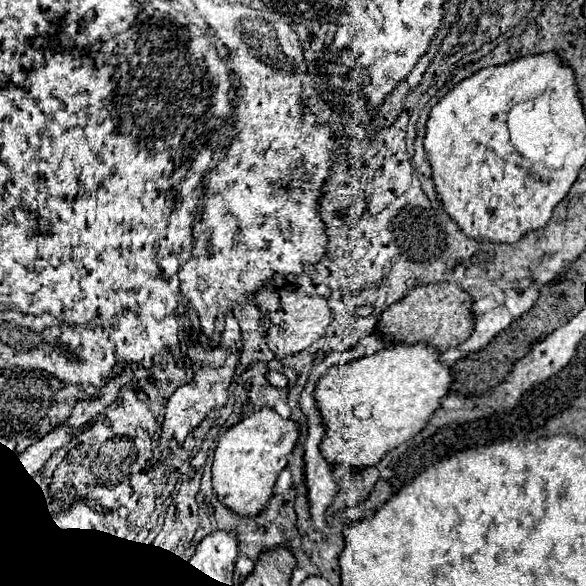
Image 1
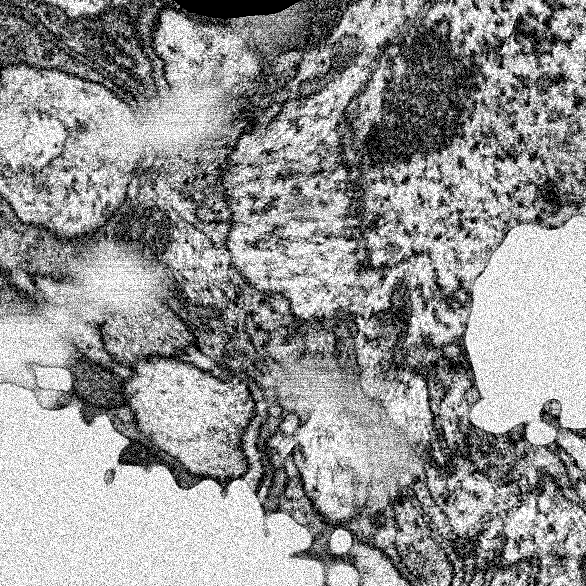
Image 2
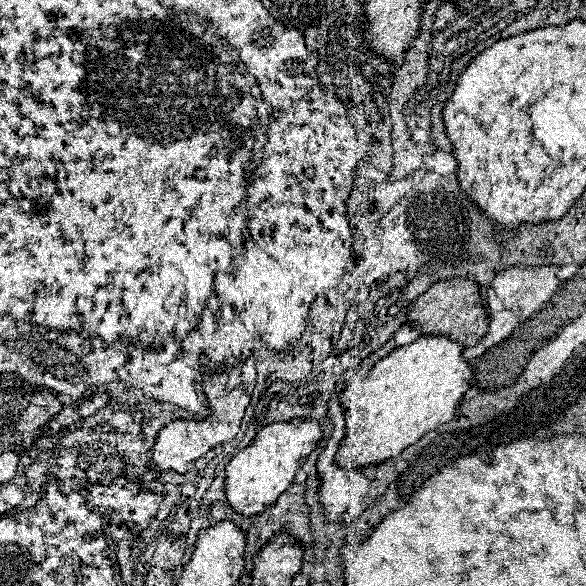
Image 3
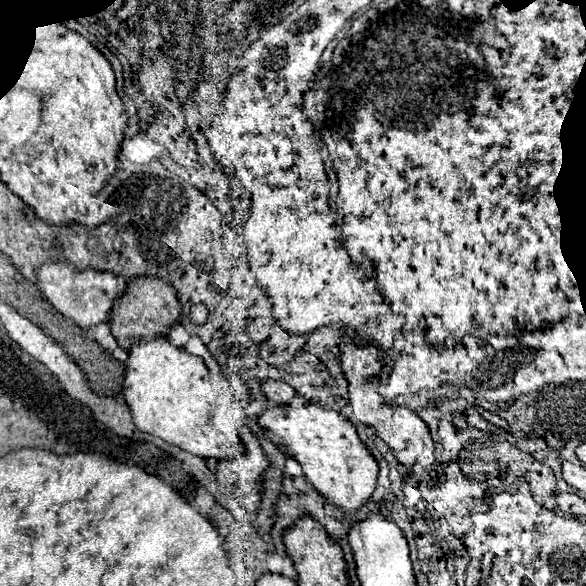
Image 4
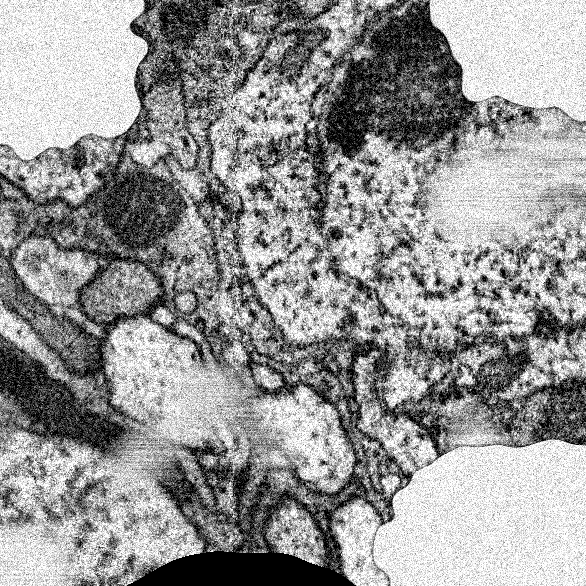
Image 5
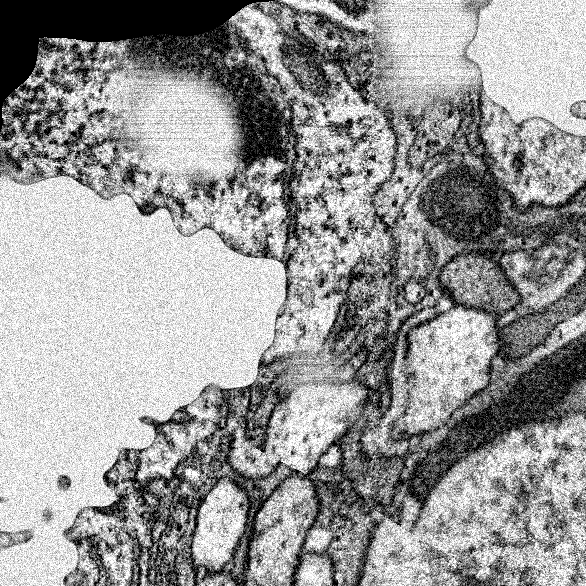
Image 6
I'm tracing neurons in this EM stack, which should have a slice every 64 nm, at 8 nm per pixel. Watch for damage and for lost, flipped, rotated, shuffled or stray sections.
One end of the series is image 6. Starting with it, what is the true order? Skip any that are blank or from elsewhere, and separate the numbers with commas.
6, 5, 4, 3, 2, 1

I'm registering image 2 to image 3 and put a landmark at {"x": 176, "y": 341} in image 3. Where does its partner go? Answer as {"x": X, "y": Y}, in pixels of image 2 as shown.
{"x": 425, "y": 298}

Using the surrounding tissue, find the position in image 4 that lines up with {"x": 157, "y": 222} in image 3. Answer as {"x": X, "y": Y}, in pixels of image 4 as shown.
{"x": 420, "y": 220}

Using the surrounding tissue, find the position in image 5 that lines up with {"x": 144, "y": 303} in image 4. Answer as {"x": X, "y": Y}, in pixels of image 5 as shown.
{"x": 128, "y": 290}

